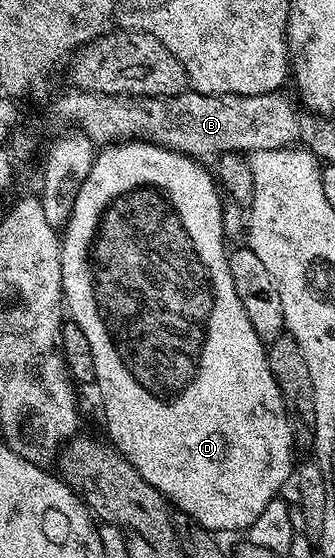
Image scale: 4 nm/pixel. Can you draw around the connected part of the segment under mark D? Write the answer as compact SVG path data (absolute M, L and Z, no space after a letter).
M129 140L104 147L96 155L87 180L77 194L77 202L73 202L73 214L68 218L61 236L63 299L70 319L81 326L89 347L93 349L95 384L103 395L103 416L107 419L110 443L135 467L137 474L141 474L141 478L145 478L145 482L156 488L178 511L189 514L189 518L216 534L242 533L253 526L253 522L257 522L257 517L265 511L265 506L282 493L279 491L283 483L292 479L296 463L296 437L291 431L291 417L283 404L281 390L269 370L268 345L257 338L257 330L253 330L253 325L249 323L249 314L245 314L229 274L229 248L223 245L221 189L216 177L199 164L202 163L194 156L186 156L146 140Z

